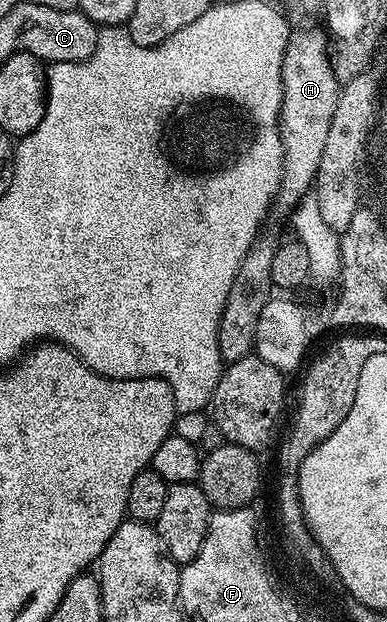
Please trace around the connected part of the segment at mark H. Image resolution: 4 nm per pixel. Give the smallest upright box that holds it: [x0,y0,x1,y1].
[276,27,337,213]

